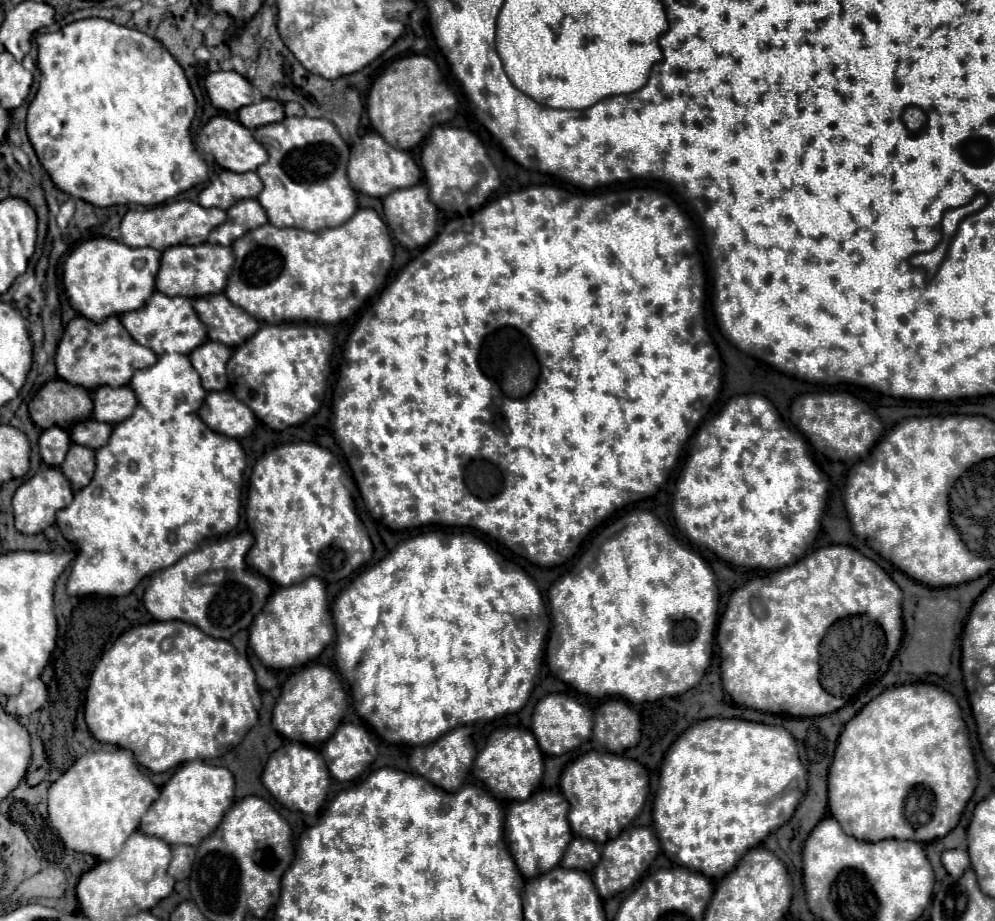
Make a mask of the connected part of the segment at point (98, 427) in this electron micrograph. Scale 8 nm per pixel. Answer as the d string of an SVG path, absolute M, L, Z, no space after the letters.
M84 419L70 431L70 437L78 445L100 449L104 443L108 443L110 433L112 433L110 423L96 423L96 419Z

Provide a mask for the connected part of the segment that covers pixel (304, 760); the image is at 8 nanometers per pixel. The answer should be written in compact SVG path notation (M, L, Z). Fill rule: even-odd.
M288 743L286 747L278 749L266 763L262 773L262 785L272 793L272 797L282 803L286 809L302 811L302 813L318 813L326 799L326 791L330 785L328 767L318 749L302 745L302 743Z

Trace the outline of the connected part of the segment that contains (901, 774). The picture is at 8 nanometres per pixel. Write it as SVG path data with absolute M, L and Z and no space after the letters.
M928 683L898 685L874 697L844 725L828 773L828 809L844 833L858 841L912 839L928 843L958 825L976 783L978 773L956 697Z

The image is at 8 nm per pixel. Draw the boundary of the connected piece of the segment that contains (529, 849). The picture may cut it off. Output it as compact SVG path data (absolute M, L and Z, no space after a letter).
M536 791L526 801L510 803L504 823L504 841L520 873L526 879L532 879L556 867L570 839L572 839L572 831L568 827L568 801L564 799L564 795L556 791Z

